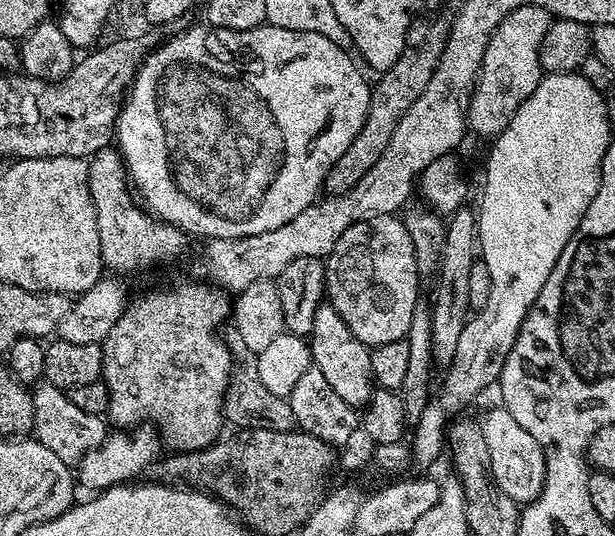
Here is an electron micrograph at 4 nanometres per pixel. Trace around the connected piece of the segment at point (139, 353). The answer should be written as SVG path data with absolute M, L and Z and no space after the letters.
M212 284L204 285L149 290L142 298L134 302L132 299L100 343L103 352L100 381L105 383L109 393L108 421L112 425L114 422L117 428L152 424L160 430L162 443L177 452L210 446L222 437L221 425L227 422L225 393L233 375L233 357L228 341L217 335L217 329L230 321L231 298Z

